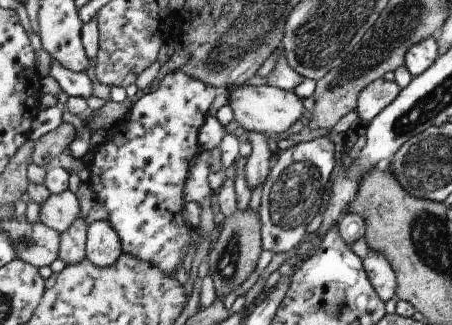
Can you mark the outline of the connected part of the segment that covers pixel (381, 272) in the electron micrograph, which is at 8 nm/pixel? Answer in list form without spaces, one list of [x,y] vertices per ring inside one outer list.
[[[370,250],[363,262],[366,274],[370,278],[370,282],[374,286],[378,296],[384,301],[395,298],[398,280],[387,258],[383,254],[377,254]]]

